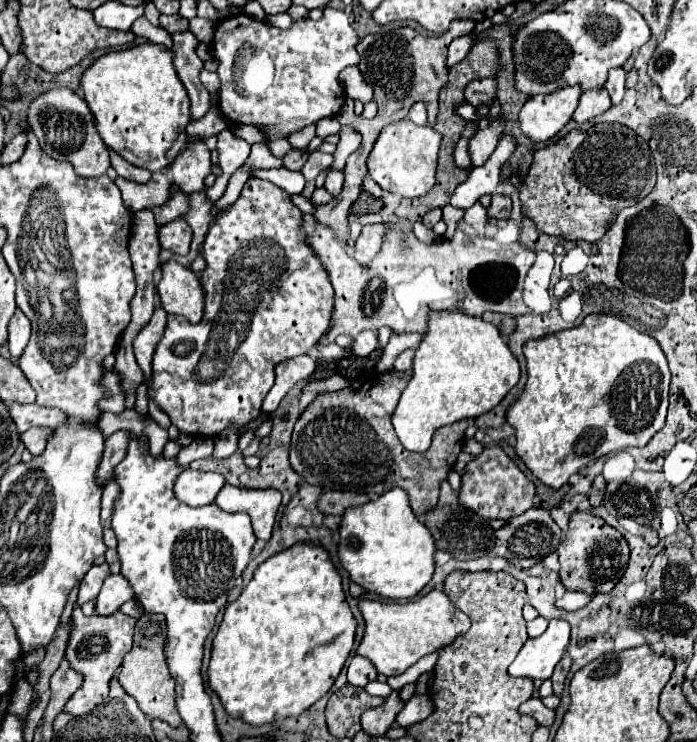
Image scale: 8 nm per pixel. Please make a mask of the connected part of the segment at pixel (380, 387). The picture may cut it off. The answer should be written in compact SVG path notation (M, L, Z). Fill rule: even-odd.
M389 370L369 376L361 390L337 390L317 396L295 422L291 438L291 468L323 490L349 490L359 494L383 494L389 488L403 488L409 494L411 508L423 516L437 504L439 484L453 468L461 442L465 440L467 420L439 428L427 452L415 454L401 446L391 424L399 396L411 378L411 370Z

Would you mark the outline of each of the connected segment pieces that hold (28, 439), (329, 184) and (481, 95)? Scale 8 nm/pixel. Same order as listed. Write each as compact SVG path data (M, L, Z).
M31 428L25 434L21 434L21 440L31 454L39 454L45 448L49 432L51 432L49 428Z
M329 172L327 180L325 180L325 188L333 196L337 196L341 192L341 188L343 188L343 172Z
M491 78L476 79L470 82L464 90L465 100L469 104L473 104L475 108L479 104L487 104L491 106L493 98L497 96L497 90L495 90L495 82Z

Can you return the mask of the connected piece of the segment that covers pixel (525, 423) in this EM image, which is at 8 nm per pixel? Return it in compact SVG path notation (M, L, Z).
M589 314L583 320L581 326L575 326L571 330L561 330L557 334L549 334L545 338L527 342L523 346L523 352L525 352L525 358L527 358L527 374L529 374L529 378L527 378L527 386L525 386L523 394L507 410L507 424L513 426L513 430L515 430L515 454L525 462L525 466L533 472L533 476L539 478L543 484L547 484L547 486L557 490L569 480L569 476L573 472L577 472L581 466L585 466L591 458L601 458L601 456L605 456L605 454L609 454L613 450L623 450L623 448L629 448L629 446L645 446L665 426L669 380L671 380L671 372L667 368L665 354L663 354L659 342L653 336L635 330L633 326L623 322L621 318L607 316L607 314Z

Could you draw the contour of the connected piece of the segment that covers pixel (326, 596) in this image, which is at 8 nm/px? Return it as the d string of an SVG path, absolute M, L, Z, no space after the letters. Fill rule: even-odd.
M295 544L285 552L267 558L241 596L225 610L213 640L209 662L209 686L219 696L225 712L249 726L263 726L275 720L303 714L311 704L329 692L339 676L355 642L357 622L345 602L341 576L329 554L317 544Z

